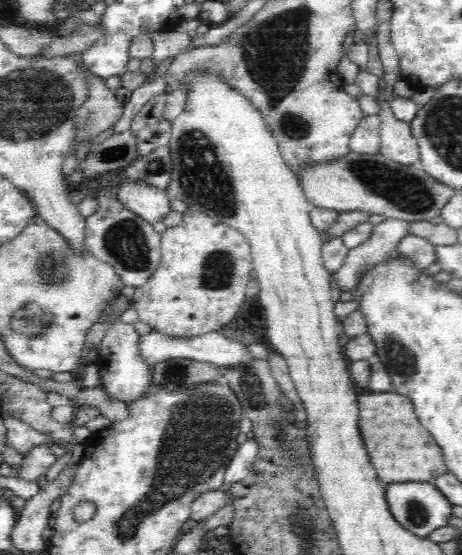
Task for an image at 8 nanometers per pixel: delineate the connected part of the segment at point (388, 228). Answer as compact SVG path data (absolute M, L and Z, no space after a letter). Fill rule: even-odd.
M386 218L377 226L373 226L371 236L362 245L350 250L344 265L331 275L341 292L354 292L363 274L370 267L382 265L394 253L400 239L410 234L408 222L402 219Z

